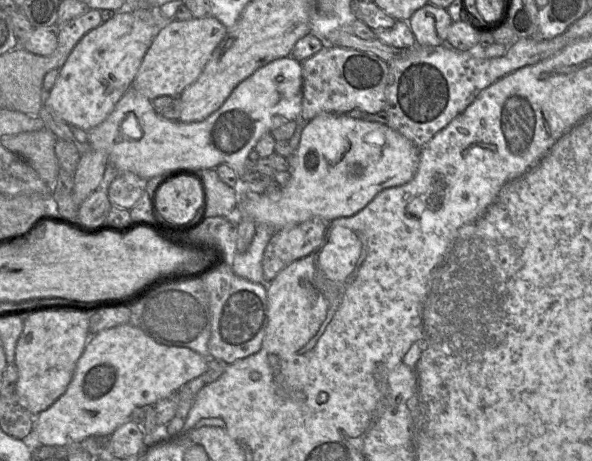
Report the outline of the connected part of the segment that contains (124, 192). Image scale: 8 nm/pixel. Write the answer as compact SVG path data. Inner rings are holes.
M132 172L118 173L108 190L111 206L131 210L145 192L145 182Z

